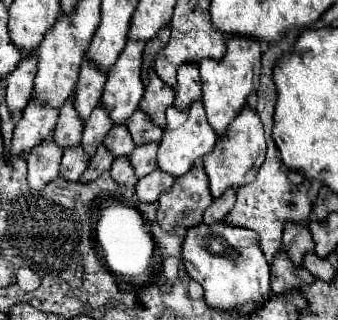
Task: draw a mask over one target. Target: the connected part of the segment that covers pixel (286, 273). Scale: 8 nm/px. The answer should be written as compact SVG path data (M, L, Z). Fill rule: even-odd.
M280 251L270 265L270 279L274 295L284 295L292 289L302 291L306 285L314 283L314 277L308 273L308 269L296 269L284 251Z

